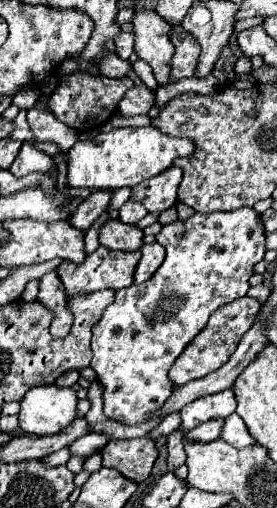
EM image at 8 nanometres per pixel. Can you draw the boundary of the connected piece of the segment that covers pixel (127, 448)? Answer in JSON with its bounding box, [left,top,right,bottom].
[100,437,158,483]

